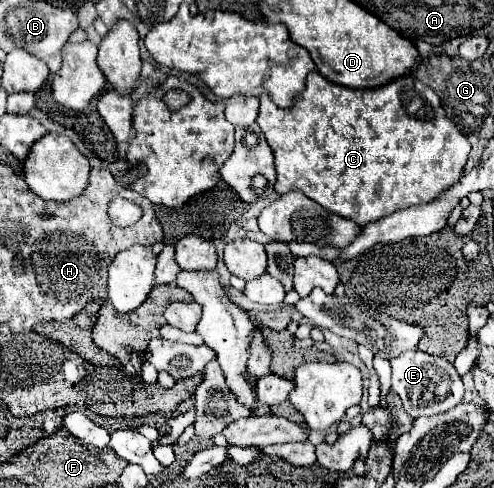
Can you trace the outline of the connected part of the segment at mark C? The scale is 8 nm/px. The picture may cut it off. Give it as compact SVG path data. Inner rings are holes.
M310 72L306 78L306 88L294 98L294 106L292 108L278 108L272 98L268 94L260 96L260 114L258 114L258 126L262 128L268 146L274 152L274 164L276 164L276 184L274 190L278 194L286 194L292 190L300 190L304 192L308 198L312 198L314 202L318 202L322 208L336 212L338 216L346 216L358 224L370 224L376 222L384 216L390 216L398 210L410 208L410 206L418 206L418 204L426 204L434 198L438 198L438 194L442 194L442 190L446 190L446 186L452 186L454 182L458 182L458 178L462 176L464 164L468 160L470 154L470 142L468 138L458 132L458 128L448 120L448 116L444 114L444 108L440 104L440 98L436 96L436 92L428 86L424 86L420 80L416 80L414 76L404 76L400 80L394 80L386 86L374 88L374 90L352 90L340 84L334 84L330 80L326 80L320 72Z

